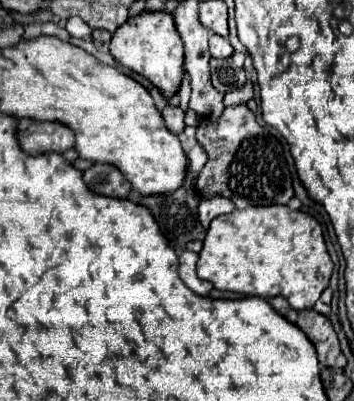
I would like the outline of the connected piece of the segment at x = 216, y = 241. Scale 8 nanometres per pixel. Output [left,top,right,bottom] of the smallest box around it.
[198,205,332,309]

